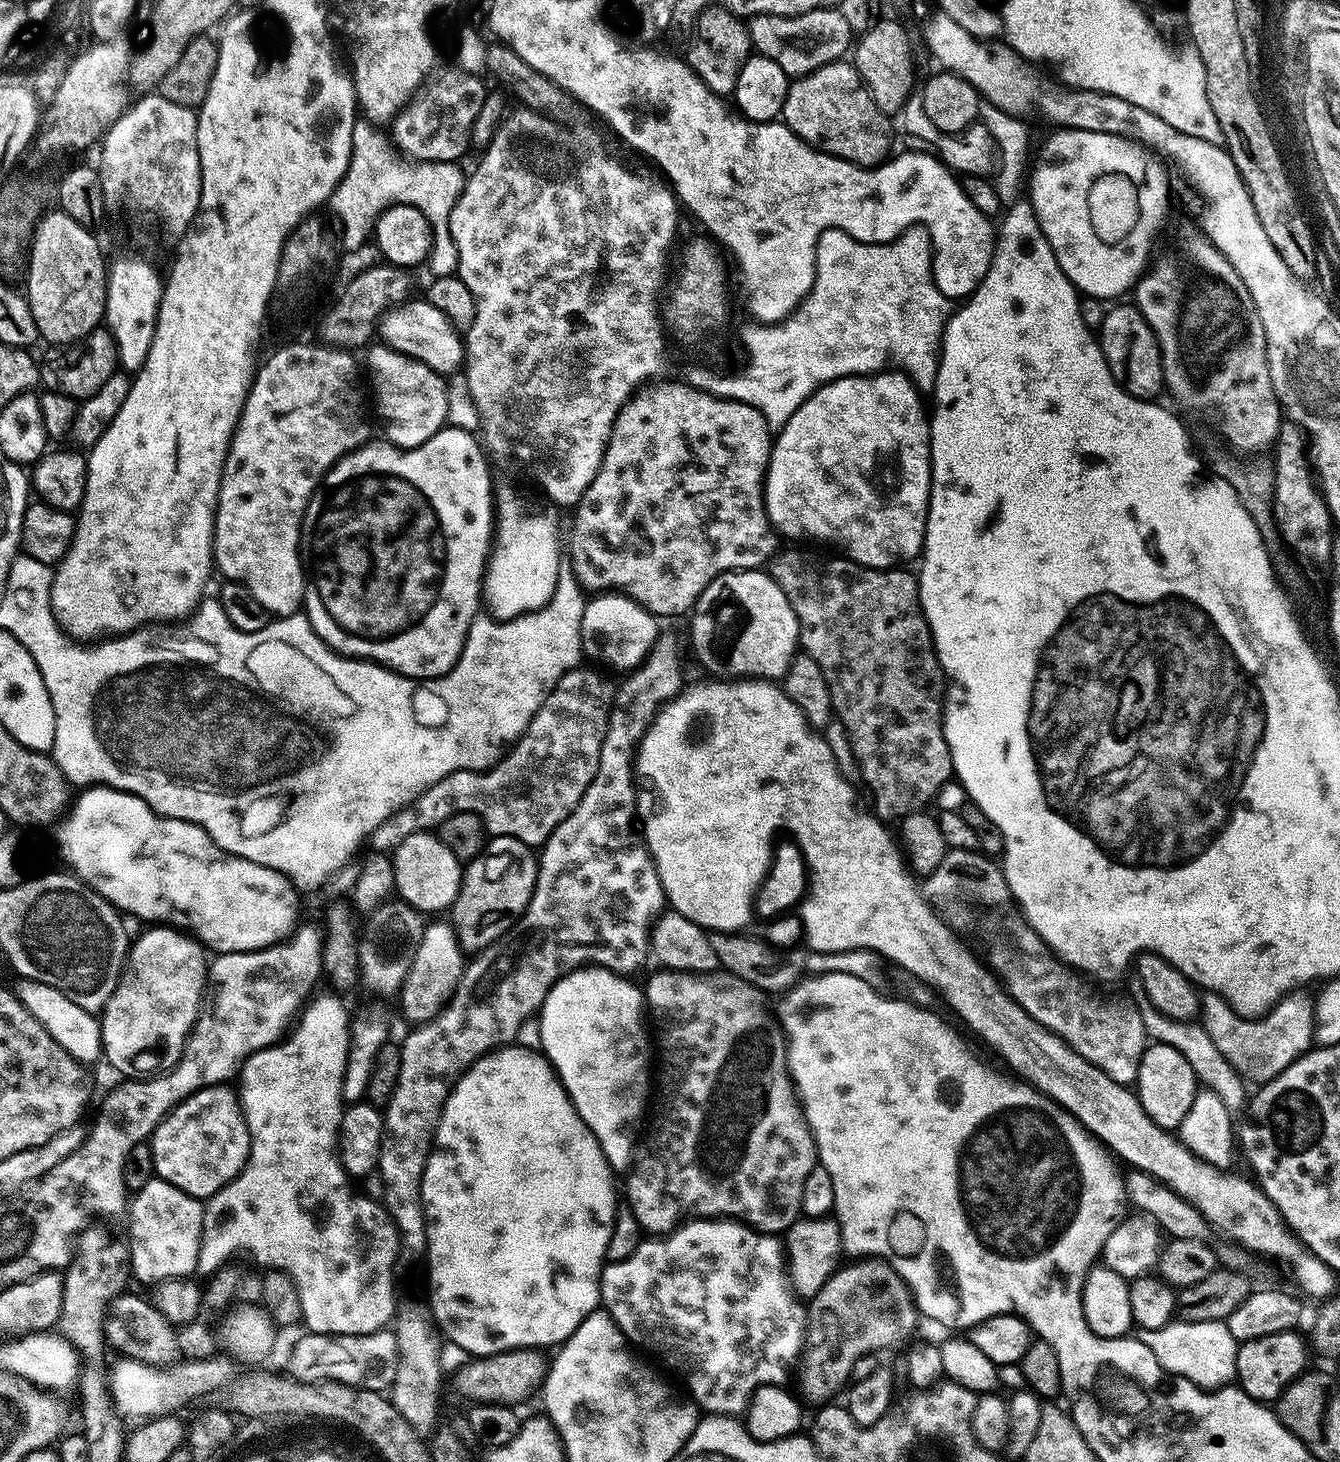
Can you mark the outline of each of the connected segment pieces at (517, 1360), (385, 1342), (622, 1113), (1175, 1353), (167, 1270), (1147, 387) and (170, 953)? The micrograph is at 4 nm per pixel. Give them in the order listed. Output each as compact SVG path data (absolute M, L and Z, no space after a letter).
M514 1348L511 1352L499 1352L493 1356L482 1356L461 1363L454 1372L456 1392L468 1402L481 1404L507 1404L520 1406L531 1392L539 1393L550 1367L544 1360L545 1353L535 1348Z
M381 1330L361 1336L327 1336L321 1332L304 1334L304 1337L292 1348L288 1356L287 1375L301 1382L319 1380L337 1380L355 1388L369 1388L372 1392L383 1393L390 1384L390 1374L396 1371L396 1338L391 1331Z
M581 966L561 976L549 990L538 1019L542 1030L540 1048L547 1056L556 1075L564 1084L576 1113L590 1126L594 1138L602 1146L608 1165L613 1173L620 1174L632 1163L636 1127L645 1119L644 1107L650 1104L650 1072L648 1063L653 1063L654 1048L648 1045L648 1032L644 1029L646 1020L646 997L639 987L631 984L627 975L612 972L599 966Z
M1177 1319L1175 1322L1162 1326L1158 1330L1139 1329L1138 1338L1158 1358L1161 1369L1172 1376L1181 1376L1194 1382L1199 1388L1215 1390L1231 1385L1236 1379L1236 1349L1238 1341L1233 1338L1227 1323L1223 1320L1206 1322L1188 1322Z
M153 1178L131 1197L127 1216L126 1243L130 1272L135 1279L137 1276L142 1283L155 1286L163 1280L191 1277L196 1272L204 1225L204 1204L197 1197L170 1186L170 1182Z
M1135 303L1109 307L1104 313L1104 321L1098 330L1100 349L1110 366L1117 382L1132 396L1156 398L1165 391L1164 367L1158 338L1146 322L1146 318Z
M152 926L149 932L144 932L140 937L131 941L128 958L124 965L124 970L120 974L120 980L116 983L116 989L110 994L110 998L104 1004L102 1015L99 1017L100 1022L100 1042L102 1045L102 1056L112 1068L117 1068L124 1078L151 1078L159 1073L168 1071L180 1060L180 1056L184 1052L184 1041L188 1039L189 1032L192 1031L192 1025L196 1023L198 1015L198 1005L201 1003L202 997L206 992L208 983L208 966L209 957L204 957L206 948L201 941L193 938L191 935L185 934L183 931L177 930L171 926Z

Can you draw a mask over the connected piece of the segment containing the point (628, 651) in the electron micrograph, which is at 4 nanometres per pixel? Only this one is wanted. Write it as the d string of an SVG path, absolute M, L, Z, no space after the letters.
M596 594L584 605L580 627L580 647L585 657L605 660L612 668L637 668L656 644L657 617L623 594Z

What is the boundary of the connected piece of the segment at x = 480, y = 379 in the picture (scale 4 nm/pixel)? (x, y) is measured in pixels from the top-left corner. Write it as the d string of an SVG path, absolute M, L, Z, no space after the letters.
M523 106L517 107L517 109L517 112L509 111L501 119L500 124L496 127L496 132L492 136L492 140L483 149L484 157L481 158L480 165L473 170L472 174L470 172L465 182L465 188L462 190L461 196L458 198L457 204L449 216L450 234L452 235L454 246L457 247L458 275L462 282L466 282L466 286L470 286L470 294L474 294L476 299L474 326L470 326L470 330L466 334L468 396L472 399L472 404L476 407L477 414L480 415L480 428L484 431L485 437L483 436L483 439L486 441L486 444L486 439L488 439L489 445L487 444L487 447L489 449L492 447L494 451L501 452L504 456L517 456L528 467L529 474L540 483L541 490L549 496L547 499L553 505L561 506L560 504L568 504L568 506L575 506L582 498L582 494L590 486L590 482L594 482L594 474L598 474L598 470L602 466L604 451L612 433L612 424L616 421L617 414L620 413L620 407L631 398L632 393L637 391L641 385L661 375L659 372L660 367L664 364L664 334L660 330L660 324L662 328L661 317L660 320L656 317L656 294L660 290L660 283L664 280L664 263L668 260L668 247L671 246L672 239L676 236L676 208L678 209L678 201L671 187L665 186L663 183L660 185L656 180L647 180L644 176L635 176L626 165L619 164L612 156L607 156L598 145L591 144L590 141L583 140L580 136L575 136L572 133L573 129L571 127L558 124L550 119L549 116L532 112Z

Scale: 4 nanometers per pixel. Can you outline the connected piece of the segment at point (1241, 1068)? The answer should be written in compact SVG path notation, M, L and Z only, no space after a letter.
M1305 989L1289 992L1271 1011L1259 1018L1240 1016L1216 992L1205 992L1199 995L1199 1021L1220 1054L1243 1079L1252 1080L1254 1084L1268 1083L1311 1049L1315 1001Z

